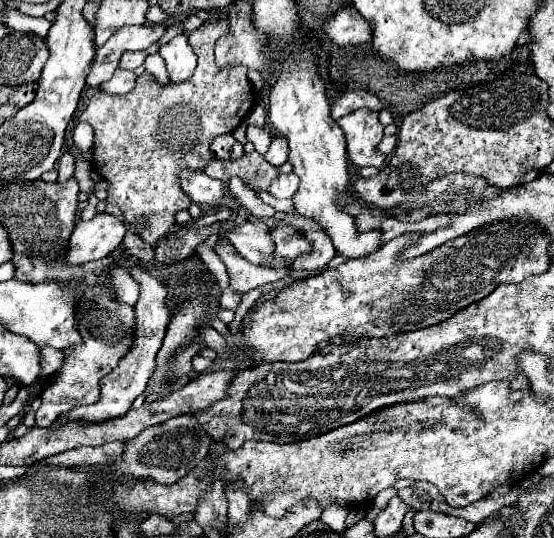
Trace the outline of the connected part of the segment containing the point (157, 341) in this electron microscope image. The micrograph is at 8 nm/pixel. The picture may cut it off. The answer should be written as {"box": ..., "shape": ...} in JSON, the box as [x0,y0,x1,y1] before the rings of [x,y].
{"box":[61,266,169,422],"shape":[[[135,266],[131,270],[133,278],[141,284],[141,298],[135,306],[135,342],[129,350],[127,356],[121,358],[119,366],[107,374],[105,378],[101,378],[101,400],[91,404],[91,406],[77,406],[75,410],[71,410],[69,416],[61,418],[65,420],[87,420],[87,422],[103,422],[109,418],[117,418],[119,414],[125,414],[133,400],[145,390],[153,370],[155,370],[155,356],[163,344],[165,338],[165,328],[169,322],[169,312],[165,308],[165,298],[167,298],[167,290],[165,286],[155,280],[153,276],[149,276],[149,272],[143,266]]]}

